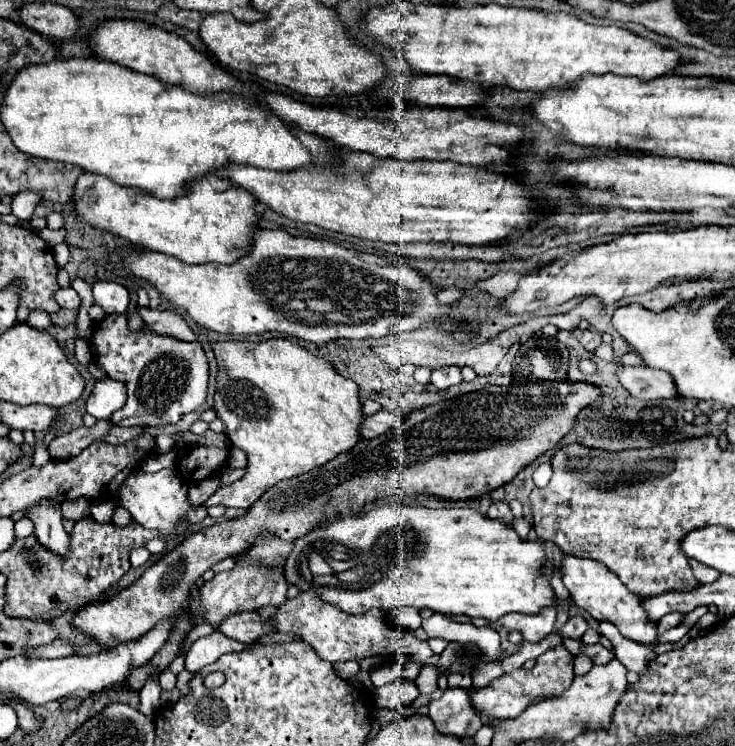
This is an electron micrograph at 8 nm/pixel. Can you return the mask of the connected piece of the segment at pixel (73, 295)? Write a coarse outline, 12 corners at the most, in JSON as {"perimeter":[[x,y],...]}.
{"perimeter":[[59,288],[53,298],[61,308],[79,308],[73,288]]}

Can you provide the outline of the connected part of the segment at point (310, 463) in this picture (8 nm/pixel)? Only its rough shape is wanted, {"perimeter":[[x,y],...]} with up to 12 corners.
{"perimeter":[[285,338],[213,342],[247,510],[359,440],[357,384]]}

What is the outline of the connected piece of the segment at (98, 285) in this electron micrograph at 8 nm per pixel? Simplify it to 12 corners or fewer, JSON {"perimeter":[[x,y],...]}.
{"perimeter":[[95,282],[93,302],[105,314],[125,314],[129,292],[117,282]]}

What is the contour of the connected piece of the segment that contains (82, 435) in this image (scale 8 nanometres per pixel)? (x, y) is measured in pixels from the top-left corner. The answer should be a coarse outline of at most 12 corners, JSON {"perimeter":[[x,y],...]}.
{"perimeter":[[111,424],[79,428],[57,436],[47,452],[53,460],[77,456],[91,442],[103,438]]}

